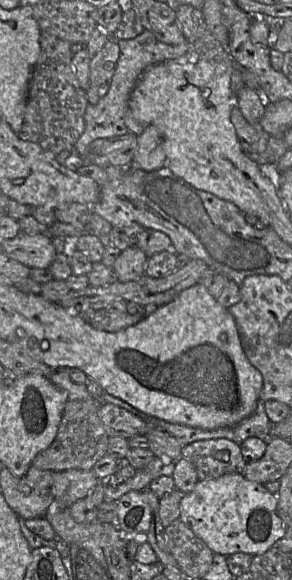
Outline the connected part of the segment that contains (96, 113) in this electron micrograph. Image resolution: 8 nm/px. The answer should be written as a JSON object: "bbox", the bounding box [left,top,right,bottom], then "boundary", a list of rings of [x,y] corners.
{"bbox":[74,29,190,165],"boundary":[[[146,29],[133,39],[117,40],[117,42],[120,48],[120,57],[108,92],[100,98],[98,103],[89,103],[87,105],[85,128],[74,146],[74,154],[77,157],[77,161],[83,161],[87,165],[105,165],[104,157],[88,151],[91,142],[96,139],[113,138],[130,132],[124,119],[128,110],[131,93],[144,70],[158,63],[177,60],[179,58],[190,58],[189,43],[181,45],[165,44]]]}

